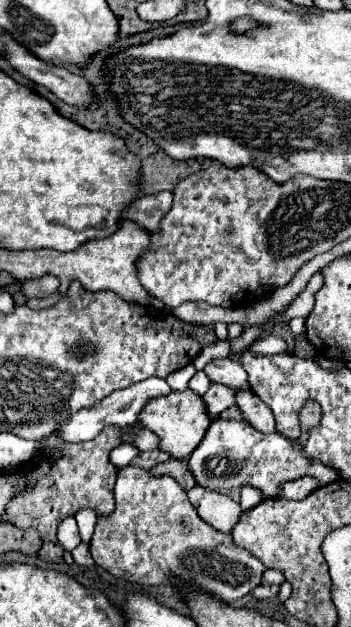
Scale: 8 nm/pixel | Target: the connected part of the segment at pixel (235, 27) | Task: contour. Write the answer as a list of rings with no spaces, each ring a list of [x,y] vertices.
[[[240,18],[240,20],[234,20],[234,22],[230,24],[230,28],[232,28],[232,32],[236,32],[236,34],[244,34],[244,32],[250,32],[252,28],[256,28],[256,20]]]

